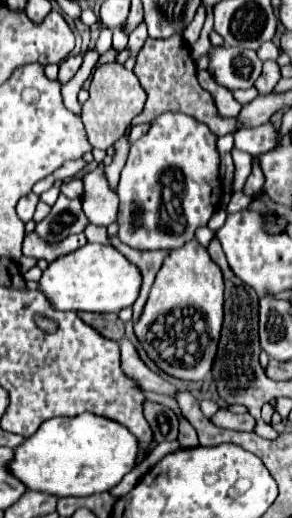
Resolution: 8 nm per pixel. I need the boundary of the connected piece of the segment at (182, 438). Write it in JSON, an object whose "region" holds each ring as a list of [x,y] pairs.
{"region":[[[180,417],[180,435],[178,435],[178,441],[182,443],[182,447],[194,447],[198,445],[198,437],[196,437],[196,431],[194,427]]]}

